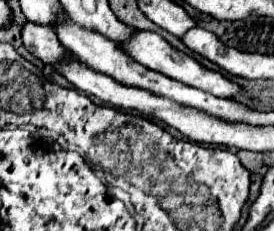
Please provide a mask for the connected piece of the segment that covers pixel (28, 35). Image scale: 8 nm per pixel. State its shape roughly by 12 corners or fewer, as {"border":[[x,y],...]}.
{"border":[[26,22],[22,42],[48,66],[60,54],[60,46],[52,26]]}

